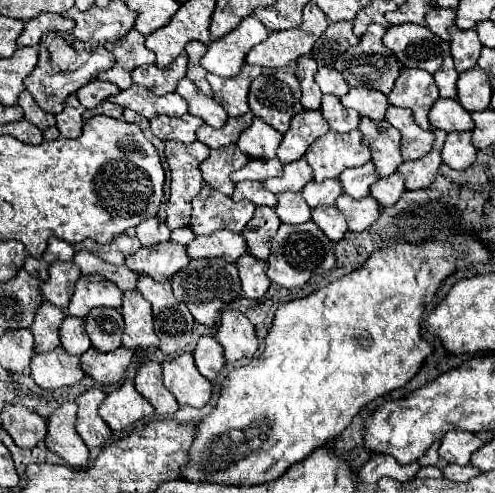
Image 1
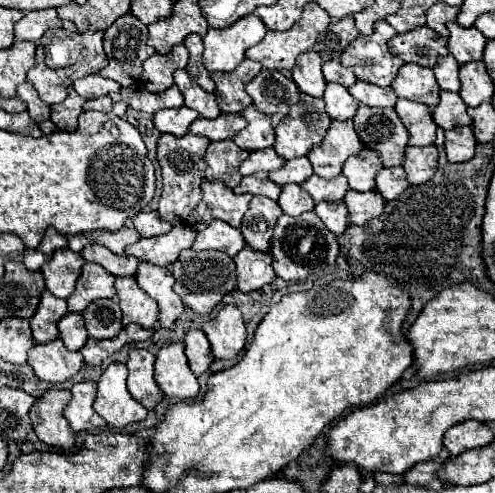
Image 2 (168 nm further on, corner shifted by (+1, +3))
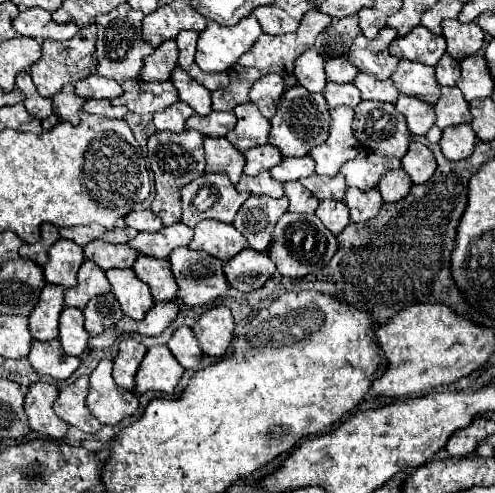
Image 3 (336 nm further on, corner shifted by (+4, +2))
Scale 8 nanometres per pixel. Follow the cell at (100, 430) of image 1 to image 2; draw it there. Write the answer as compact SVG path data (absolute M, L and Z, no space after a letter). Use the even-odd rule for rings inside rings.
M94 381L76 383L70 389L70 393L72 393L72 399L64 407L62 415L68 419L70 427L76 433L78 431L98 431L98 429L106 427L106 421L100 415L96 415L96 411L92 409L92 403L96 397L96 383Z

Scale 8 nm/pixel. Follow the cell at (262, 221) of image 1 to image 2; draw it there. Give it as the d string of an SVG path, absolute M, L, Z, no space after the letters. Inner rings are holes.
M256 195L250 201L250 209L244 213L244 219L240 225L240 231L246 239L246 243L256 251L268 251L272 231L274 231L280 215L282 215L282 209L276 201L264 197L264 195L260 195L260 197Z

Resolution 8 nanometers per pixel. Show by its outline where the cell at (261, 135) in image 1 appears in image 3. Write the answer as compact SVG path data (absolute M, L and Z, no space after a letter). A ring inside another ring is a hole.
M239 104L235 110L237 116L237 126L231 130L225 138L241 152L247 152L249 148L263 146L267 144L267 134L269 134L269 120L261 116L255 104Z

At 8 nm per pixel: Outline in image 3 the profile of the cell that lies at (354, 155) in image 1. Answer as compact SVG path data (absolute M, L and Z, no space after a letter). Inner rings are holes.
M351 108L331 110L329 138L309 152L309 156L315 160L315 172L317 174L335 176L347 160L353 160L357 156L359 142L353 136L351 122L353 122L353 110Z

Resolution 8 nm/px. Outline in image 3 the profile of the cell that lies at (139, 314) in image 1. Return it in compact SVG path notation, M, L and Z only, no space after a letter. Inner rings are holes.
M113 268L107 272L107 280L111 282L111 292L117 296L123 314L141 322L153 306L149 286L141 284L141 280L133 276L133 270Z

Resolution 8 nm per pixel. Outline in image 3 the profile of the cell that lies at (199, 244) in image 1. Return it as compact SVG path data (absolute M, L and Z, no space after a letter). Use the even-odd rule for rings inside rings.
M203 220L201 224L193 228L193 232L195 236L189 248L211 252L211 256L217 256L223 262L231 260L235 254L247 248L247 240L241 236L241 232L233 224Z

